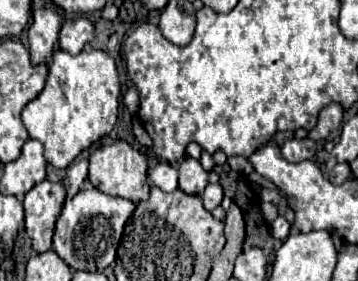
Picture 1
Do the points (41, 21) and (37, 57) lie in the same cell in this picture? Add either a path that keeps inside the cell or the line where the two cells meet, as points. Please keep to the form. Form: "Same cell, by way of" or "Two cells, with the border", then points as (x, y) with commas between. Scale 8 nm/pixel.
Same cell, by way of (49, 44)

